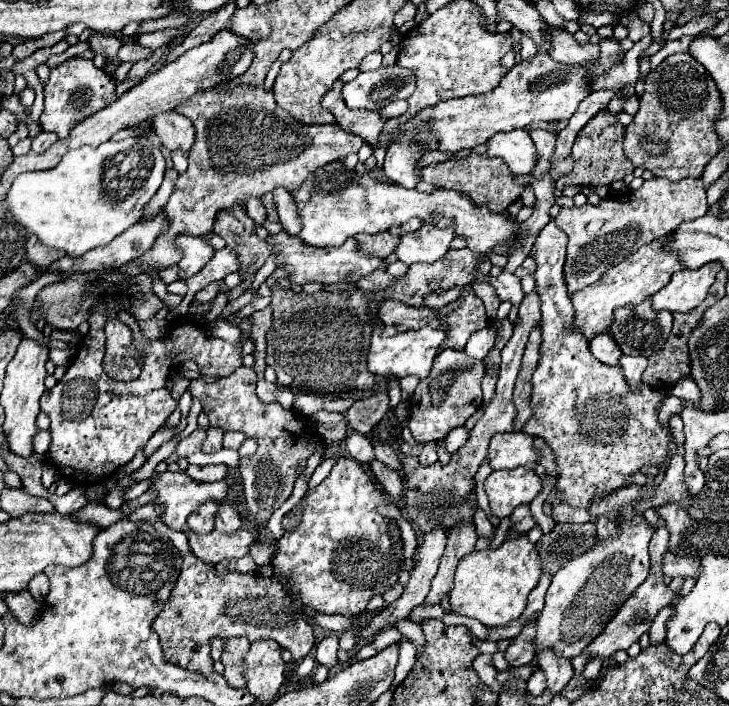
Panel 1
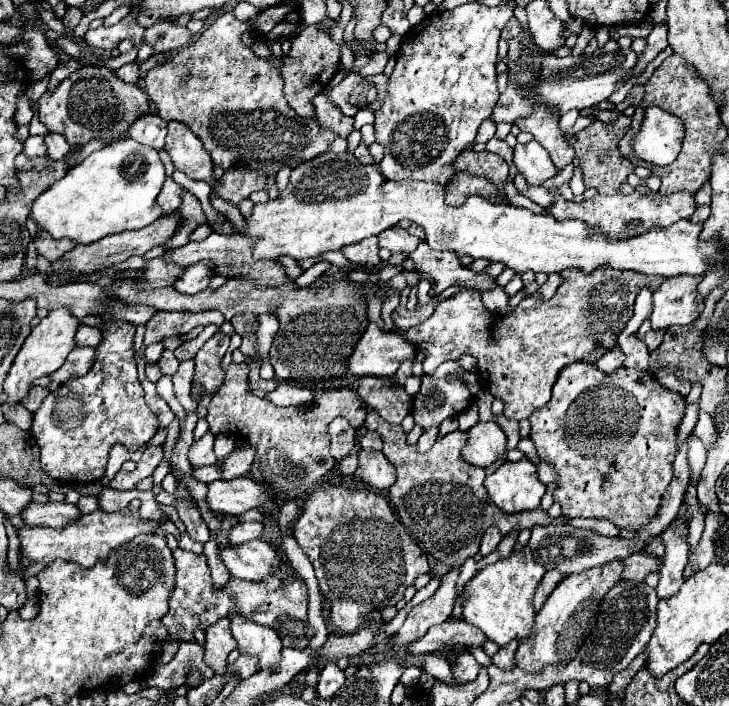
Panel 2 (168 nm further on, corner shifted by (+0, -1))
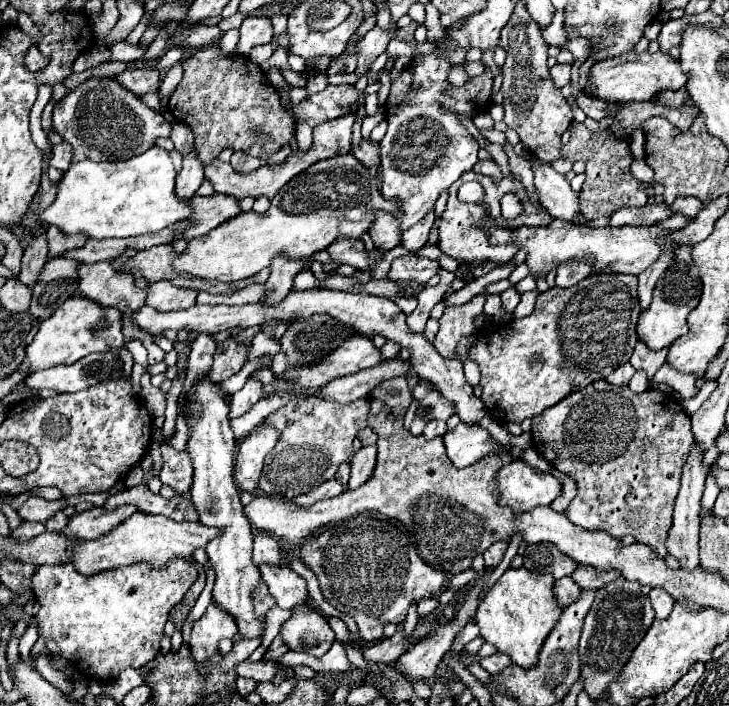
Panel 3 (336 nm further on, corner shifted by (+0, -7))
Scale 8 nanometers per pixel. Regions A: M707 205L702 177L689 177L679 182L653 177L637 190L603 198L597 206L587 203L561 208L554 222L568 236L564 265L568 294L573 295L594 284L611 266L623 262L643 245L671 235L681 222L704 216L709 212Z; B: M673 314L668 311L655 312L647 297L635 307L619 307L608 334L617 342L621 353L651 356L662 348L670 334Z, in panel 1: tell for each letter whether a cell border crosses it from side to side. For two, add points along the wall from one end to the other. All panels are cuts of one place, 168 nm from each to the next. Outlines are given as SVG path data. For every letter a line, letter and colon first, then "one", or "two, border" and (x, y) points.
A: one
B: one

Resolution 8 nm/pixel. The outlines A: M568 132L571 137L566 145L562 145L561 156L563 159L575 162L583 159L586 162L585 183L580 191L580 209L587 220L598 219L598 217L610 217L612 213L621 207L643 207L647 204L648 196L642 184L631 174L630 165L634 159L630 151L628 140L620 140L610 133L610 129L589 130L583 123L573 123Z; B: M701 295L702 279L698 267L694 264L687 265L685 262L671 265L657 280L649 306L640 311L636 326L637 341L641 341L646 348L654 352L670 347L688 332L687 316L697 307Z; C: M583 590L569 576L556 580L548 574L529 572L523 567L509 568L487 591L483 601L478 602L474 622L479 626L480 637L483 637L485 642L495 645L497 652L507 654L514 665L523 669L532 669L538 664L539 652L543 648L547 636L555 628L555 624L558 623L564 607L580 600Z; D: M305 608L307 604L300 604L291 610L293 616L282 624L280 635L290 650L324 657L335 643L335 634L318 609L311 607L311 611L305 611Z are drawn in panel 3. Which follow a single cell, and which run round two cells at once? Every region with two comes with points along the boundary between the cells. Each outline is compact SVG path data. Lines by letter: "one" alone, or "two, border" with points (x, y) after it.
A: one
B: one
C: two, border (555, 579), (553, 583), (554, 597), (564, 606)
D: one

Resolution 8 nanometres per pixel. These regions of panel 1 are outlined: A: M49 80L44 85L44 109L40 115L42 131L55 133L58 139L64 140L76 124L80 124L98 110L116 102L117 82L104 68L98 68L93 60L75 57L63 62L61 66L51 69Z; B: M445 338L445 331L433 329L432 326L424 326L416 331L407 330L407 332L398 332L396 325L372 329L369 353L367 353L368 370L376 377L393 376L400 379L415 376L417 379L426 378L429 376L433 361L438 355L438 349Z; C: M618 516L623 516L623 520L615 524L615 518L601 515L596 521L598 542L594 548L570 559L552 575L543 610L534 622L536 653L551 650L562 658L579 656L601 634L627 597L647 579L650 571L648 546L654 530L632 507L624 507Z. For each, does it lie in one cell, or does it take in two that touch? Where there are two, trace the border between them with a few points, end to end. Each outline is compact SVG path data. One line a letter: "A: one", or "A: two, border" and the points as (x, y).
A: one
B: one
C: one

